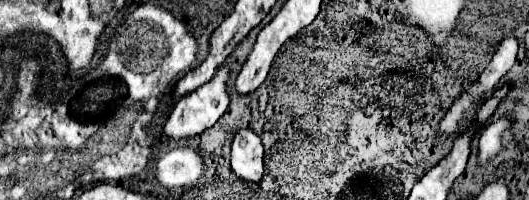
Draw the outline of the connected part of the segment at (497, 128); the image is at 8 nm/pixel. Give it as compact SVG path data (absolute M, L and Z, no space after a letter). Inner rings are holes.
M500 118L488 126L484 126L482 136L480 136L480 154L478 154L478 164L488 164L500 150L500 136L502 132L512 124L510 118Z

